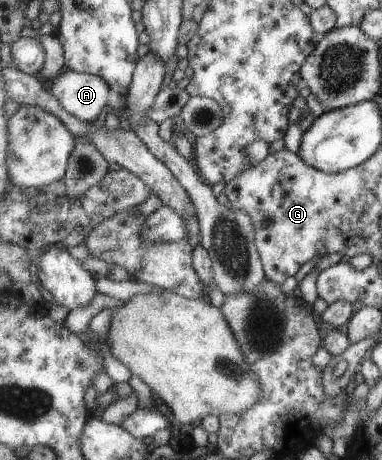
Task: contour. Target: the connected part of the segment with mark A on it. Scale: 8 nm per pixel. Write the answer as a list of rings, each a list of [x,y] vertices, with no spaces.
[[[66,70],[55,80],[51,92],[81,121],[97,121],[106,112],[111,89],[111,84],[98,75]]]

